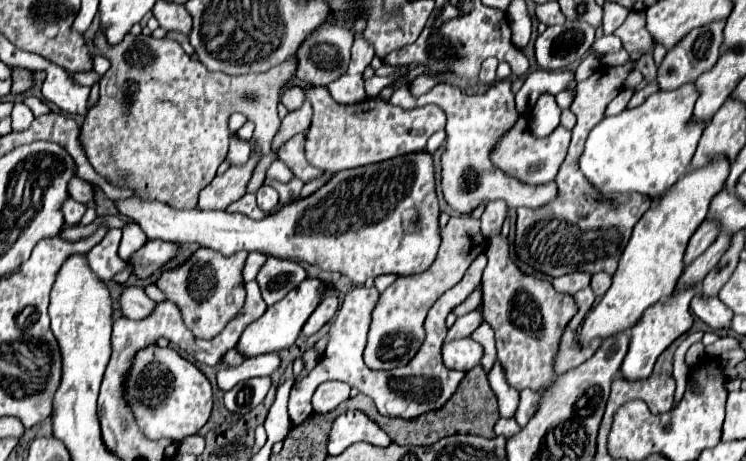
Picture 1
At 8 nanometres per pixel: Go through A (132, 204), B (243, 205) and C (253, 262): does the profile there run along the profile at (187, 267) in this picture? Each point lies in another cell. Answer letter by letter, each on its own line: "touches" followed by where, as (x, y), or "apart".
A: touches (223, 253)
B: apart
C: touches (243, 268)

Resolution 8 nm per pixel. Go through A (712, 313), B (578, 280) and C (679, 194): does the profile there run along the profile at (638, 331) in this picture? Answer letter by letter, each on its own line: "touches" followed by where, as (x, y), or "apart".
A: touches (690, 302)
B: apart
C: touches (646, 310)

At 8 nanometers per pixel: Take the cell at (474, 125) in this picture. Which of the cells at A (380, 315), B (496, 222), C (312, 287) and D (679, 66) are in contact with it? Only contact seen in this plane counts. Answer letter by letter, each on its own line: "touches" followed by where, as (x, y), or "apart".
A: touches (462, 214)
B: touches (501, 200)
C: apart
D: apart

